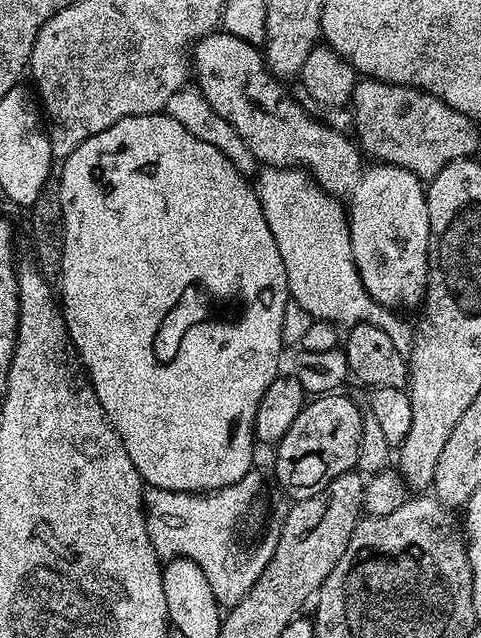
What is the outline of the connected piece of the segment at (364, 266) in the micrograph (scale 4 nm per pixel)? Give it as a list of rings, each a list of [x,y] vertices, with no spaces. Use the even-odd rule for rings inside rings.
[[[217,29],[213,31],[211,35],[203,35],[203,37],[194,44],[190,52],[190,67],[194,72],[195,86],[200,88],[200,92],[206,97],[206,101],[210,101],[210,109],[214,109],[214,113],[218,113],[218,117],[226,117],[226,121],[230,121],[230,125],[234,125],[234,129],[238,129],[238,137],[242,137],[242,141],[246,141],[246,149],[250,149],[250,153],[254,153],[257,164],[263,165],[264,167],[295,167],[297,169],[303,169],[316,180],[317,185],[319,185],[322,190],[328,192],[329,195],[343,197],[346,200],[348,232],[350,233],[350,245],[352,246],[352,261],[358,269],[360,280],[366,289],[366,293],[370,293],[372,300],[389,309],[412,307],[415,303],[416,306],[423,304],[424,284],[428,281],[428,234],[430,233],[430,225],[428,224],[428,197],[425,184],[421,179],[414,173],[410,173],[406,169],[395,167],[389,163],[377,162],[375,165],[372,165],[376,167],[368,167],[363,171],[363,169],[360,168],[360,159],[362,160],[361,148],[357,146],[351,138],[348,140],[342,132],[335,131],[334,128],[327,127],[326,124],[319,123],[316,119],[311,119],[311,117],[300,108],[299,101],[284,88],[287,86],[268,70],[268,65],[264,61],[261,48],[255,43],[247,43],[239,39],[236,35],[230,34],[229,31]]]

